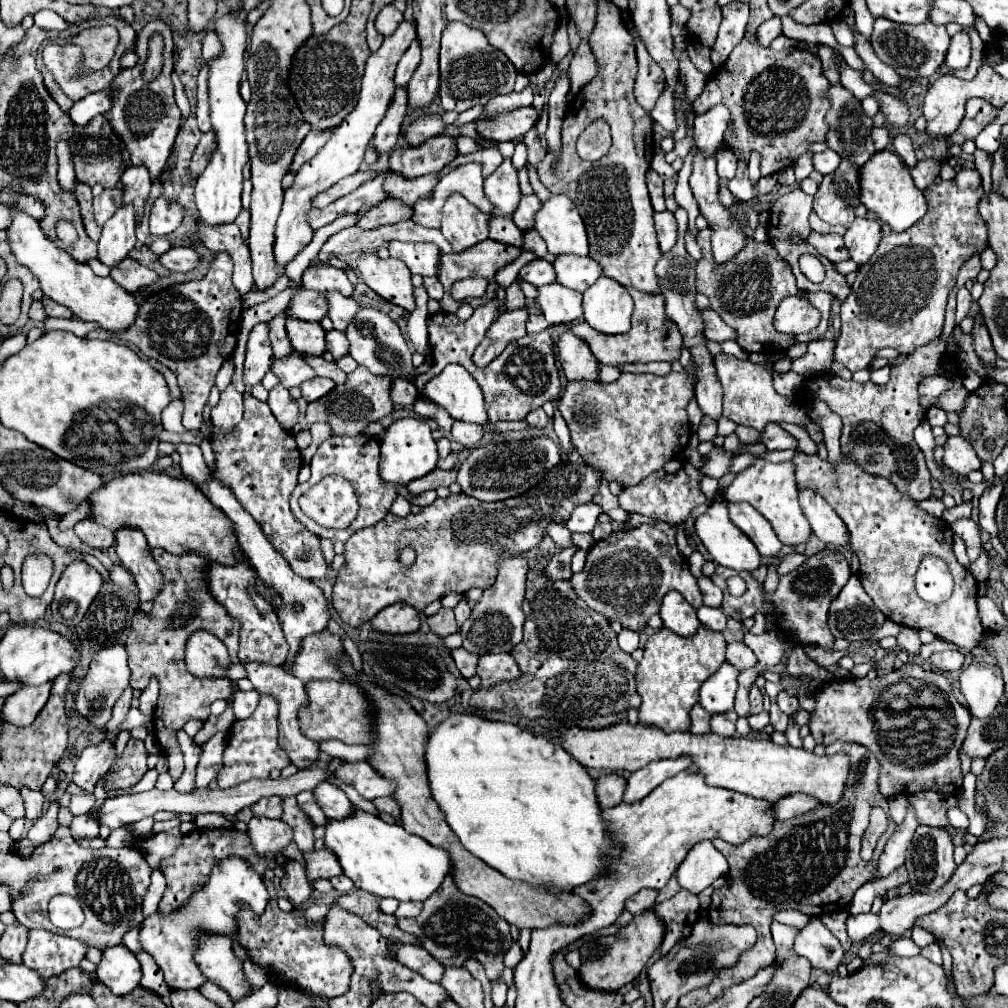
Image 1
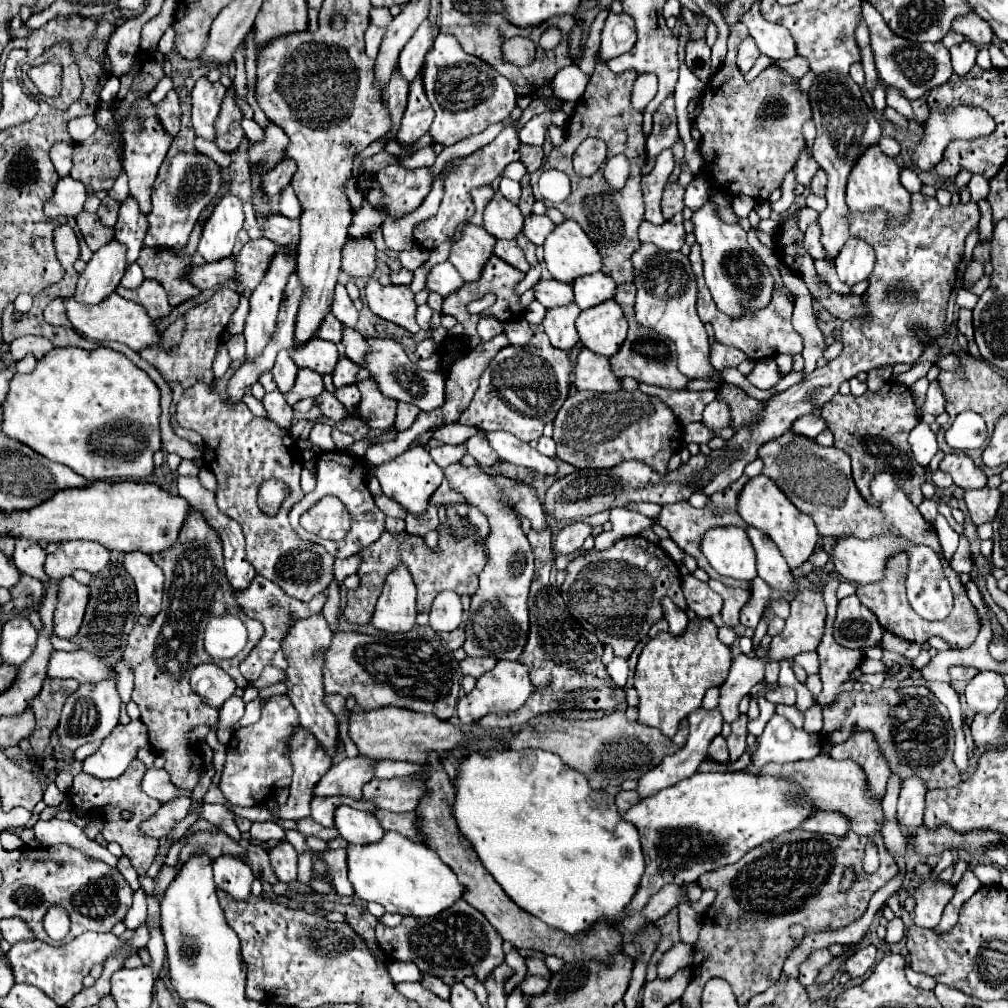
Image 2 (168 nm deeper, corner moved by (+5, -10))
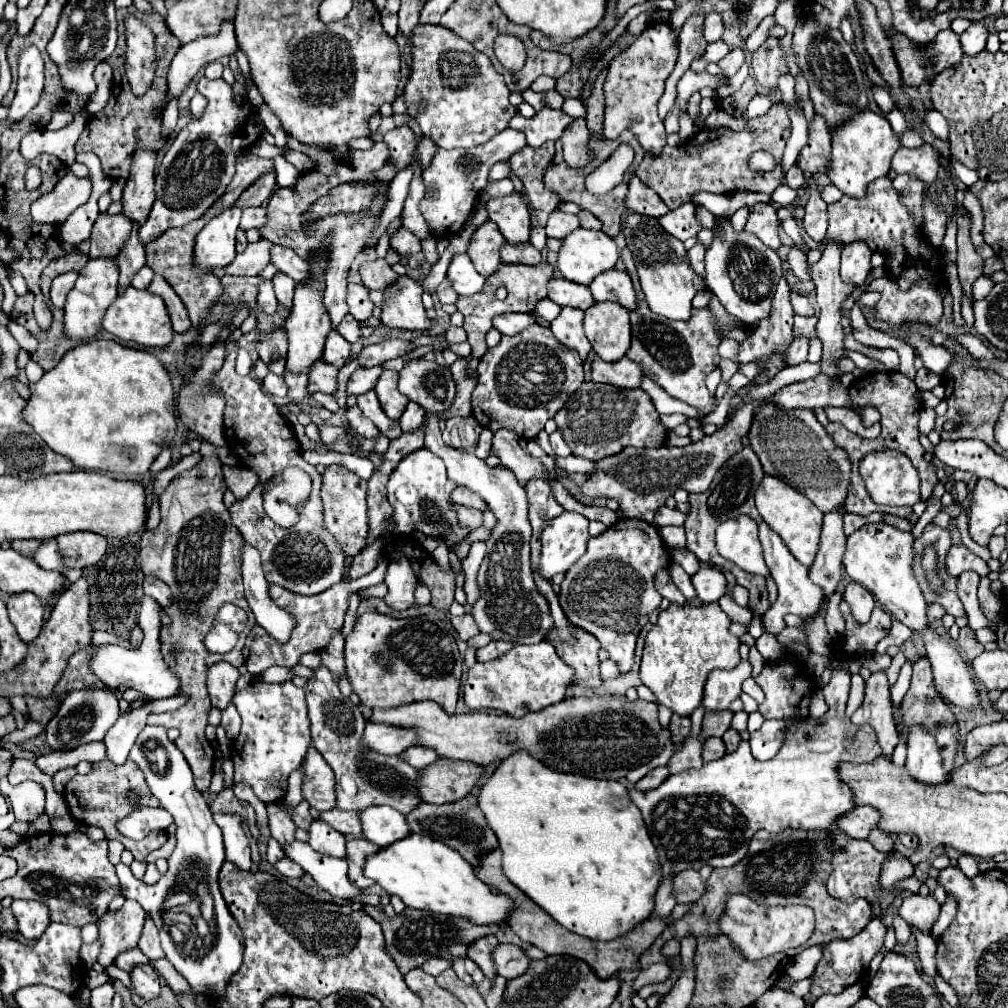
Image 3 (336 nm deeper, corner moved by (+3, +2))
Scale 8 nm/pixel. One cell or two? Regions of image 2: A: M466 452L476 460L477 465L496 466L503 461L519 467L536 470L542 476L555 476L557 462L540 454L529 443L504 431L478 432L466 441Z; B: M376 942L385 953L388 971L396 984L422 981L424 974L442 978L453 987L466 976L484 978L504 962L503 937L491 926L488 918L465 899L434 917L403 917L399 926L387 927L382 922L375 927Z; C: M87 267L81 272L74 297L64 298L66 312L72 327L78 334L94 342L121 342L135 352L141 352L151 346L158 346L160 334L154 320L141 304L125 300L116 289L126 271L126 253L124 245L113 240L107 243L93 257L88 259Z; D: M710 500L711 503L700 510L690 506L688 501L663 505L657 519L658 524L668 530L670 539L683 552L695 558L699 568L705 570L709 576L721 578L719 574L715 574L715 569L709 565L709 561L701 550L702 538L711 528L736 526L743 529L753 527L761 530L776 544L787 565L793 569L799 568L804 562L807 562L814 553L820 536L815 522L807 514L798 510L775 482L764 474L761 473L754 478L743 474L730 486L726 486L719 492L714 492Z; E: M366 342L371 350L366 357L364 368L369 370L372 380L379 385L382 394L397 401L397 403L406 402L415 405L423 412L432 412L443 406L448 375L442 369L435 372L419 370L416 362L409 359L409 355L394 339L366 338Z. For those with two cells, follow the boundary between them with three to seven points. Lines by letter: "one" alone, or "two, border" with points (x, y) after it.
A: two, border (484, 433), (483, 435), (492, 449), (502, 459)
B: two, border (388, 961), (393, 959), (412, 961), (424, 973)
C: two, border (115, 293), (111, 293), (97, 304), (84, 304), (76, 301), (74, 297)
D: two, border (750, 478), (743, 486), (737, 498), (737, 511), (750, 526)
E: one

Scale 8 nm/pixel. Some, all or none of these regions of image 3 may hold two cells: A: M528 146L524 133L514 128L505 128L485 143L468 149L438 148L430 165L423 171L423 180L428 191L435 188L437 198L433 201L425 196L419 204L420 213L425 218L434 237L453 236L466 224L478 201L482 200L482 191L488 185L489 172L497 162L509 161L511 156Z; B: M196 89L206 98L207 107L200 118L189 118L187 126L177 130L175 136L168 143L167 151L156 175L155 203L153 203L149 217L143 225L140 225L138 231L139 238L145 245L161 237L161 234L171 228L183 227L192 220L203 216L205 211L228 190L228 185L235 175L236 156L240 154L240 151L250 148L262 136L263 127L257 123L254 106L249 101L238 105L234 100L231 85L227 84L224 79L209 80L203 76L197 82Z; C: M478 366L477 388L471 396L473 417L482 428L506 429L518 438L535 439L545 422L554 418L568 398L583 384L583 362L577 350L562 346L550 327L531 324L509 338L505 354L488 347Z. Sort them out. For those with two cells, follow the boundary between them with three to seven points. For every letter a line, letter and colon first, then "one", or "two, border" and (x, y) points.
A: one
B: one
C: one

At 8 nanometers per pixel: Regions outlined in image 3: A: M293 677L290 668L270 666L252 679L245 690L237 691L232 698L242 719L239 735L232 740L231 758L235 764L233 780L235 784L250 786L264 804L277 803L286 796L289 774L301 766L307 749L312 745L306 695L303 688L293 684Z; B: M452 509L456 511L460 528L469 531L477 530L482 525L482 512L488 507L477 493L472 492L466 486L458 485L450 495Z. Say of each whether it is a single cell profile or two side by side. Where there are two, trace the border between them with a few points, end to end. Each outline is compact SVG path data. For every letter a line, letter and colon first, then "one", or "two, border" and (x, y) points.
A: two, border (257, 678), (266, 682), (290, 681)
B: two, border (452, 503), (460, 503), (482, 511)

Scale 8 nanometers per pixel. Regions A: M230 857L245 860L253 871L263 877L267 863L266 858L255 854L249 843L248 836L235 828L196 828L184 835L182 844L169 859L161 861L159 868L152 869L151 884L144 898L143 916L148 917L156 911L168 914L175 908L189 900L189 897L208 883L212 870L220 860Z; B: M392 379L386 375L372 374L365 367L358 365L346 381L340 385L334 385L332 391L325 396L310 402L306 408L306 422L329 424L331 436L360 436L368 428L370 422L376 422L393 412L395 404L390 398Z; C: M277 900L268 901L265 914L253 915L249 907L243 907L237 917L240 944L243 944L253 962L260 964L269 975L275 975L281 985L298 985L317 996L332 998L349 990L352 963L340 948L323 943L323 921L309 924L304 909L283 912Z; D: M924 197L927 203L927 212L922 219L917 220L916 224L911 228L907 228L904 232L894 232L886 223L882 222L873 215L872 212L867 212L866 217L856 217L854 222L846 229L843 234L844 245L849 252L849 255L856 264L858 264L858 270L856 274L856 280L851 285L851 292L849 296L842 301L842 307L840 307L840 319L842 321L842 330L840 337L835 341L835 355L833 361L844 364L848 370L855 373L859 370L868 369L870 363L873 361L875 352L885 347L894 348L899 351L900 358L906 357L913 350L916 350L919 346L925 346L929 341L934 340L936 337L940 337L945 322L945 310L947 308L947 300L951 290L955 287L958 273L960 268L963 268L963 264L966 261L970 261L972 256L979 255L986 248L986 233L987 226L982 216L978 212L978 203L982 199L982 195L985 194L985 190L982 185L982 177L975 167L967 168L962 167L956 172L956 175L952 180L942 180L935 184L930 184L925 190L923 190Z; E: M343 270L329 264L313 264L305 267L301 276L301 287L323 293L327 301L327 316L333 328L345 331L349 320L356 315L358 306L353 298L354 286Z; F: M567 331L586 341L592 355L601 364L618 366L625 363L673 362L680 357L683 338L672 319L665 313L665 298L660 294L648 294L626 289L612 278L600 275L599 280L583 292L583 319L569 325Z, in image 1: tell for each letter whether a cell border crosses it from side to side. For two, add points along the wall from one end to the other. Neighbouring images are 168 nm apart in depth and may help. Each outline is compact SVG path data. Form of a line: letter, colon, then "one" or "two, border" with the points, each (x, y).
A: two, border (159, 867), (166, 884), (157, 906), (158, 910)
B: one
C: one
D: two, border (865, 217), (875, 219), (880, 224), (881, 239), (869, 260), (859, 267)
E: two, border (323, 293), (329, 290), (338, 290), (344, 295), (352, 297)
F: two, border (631, 290), (632, 313), (630, 327), (625, 332), (606, 334), (597, 331), (583, 319)

